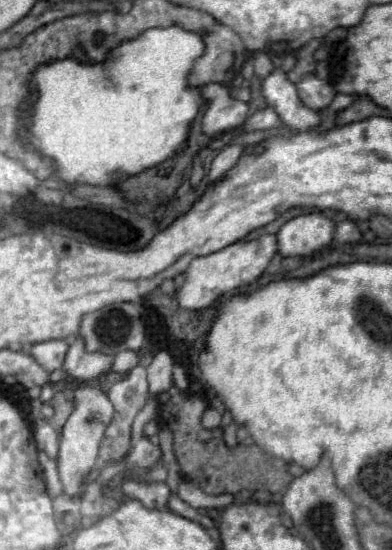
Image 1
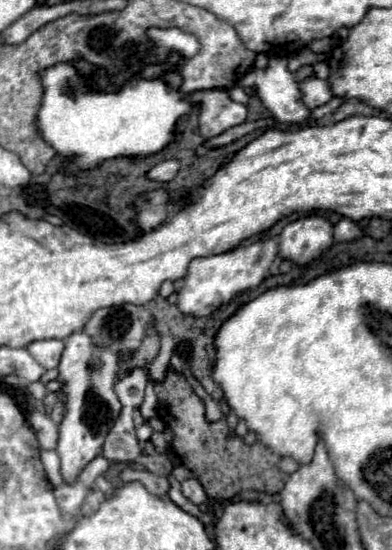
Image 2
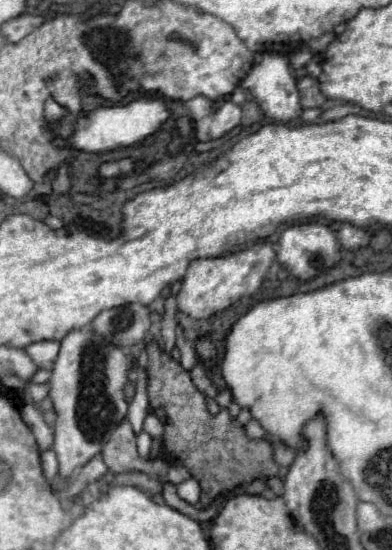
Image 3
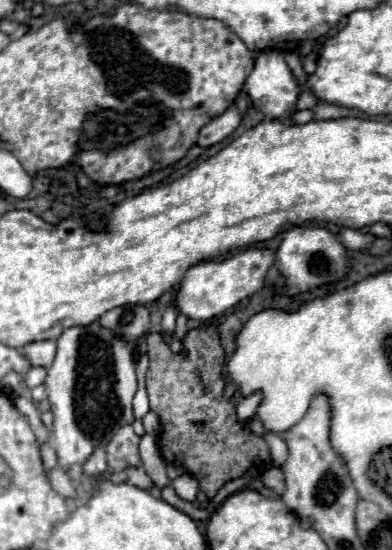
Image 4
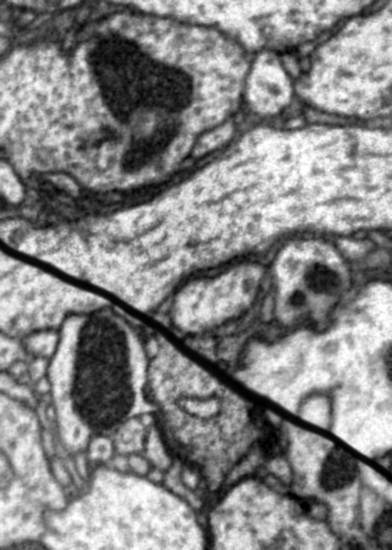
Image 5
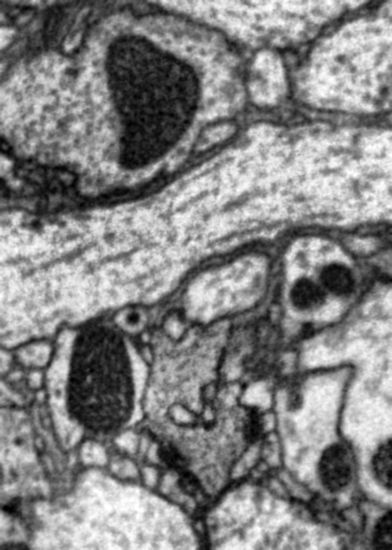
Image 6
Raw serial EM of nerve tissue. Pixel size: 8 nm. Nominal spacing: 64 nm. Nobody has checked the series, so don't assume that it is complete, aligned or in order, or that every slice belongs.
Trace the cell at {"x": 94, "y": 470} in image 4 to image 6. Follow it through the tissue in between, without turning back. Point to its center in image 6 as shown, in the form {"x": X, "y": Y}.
{"x": 93, "y": 454}

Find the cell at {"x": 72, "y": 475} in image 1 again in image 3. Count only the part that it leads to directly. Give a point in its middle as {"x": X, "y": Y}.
{"x": 88, "y": 382}

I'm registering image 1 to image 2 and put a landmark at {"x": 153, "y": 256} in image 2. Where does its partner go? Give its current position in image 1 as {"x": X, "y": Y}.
{"x": 154, "y": 255}

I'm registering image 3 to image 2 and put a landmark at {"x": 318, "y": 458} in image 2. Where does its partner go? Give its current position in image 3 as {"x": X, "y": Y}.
{"x": 318, "y": 459}

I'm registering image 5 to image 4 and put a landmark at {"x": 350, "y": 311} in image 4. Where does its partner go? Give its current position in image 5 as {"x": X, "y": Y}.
{"x": 346, "y": 319}

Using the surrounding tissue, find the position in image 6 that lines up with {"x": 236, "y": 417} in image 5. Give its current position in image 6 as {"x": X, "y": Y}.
{"x": 232, "y": 429}

